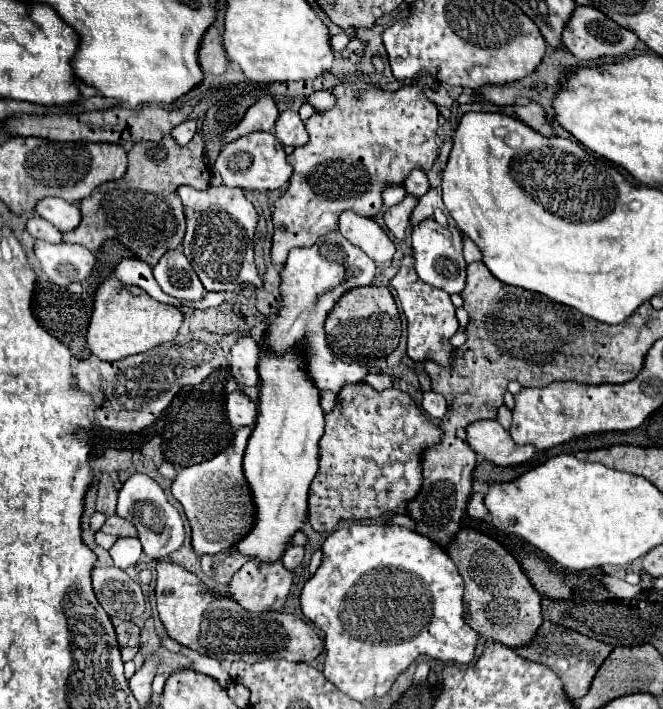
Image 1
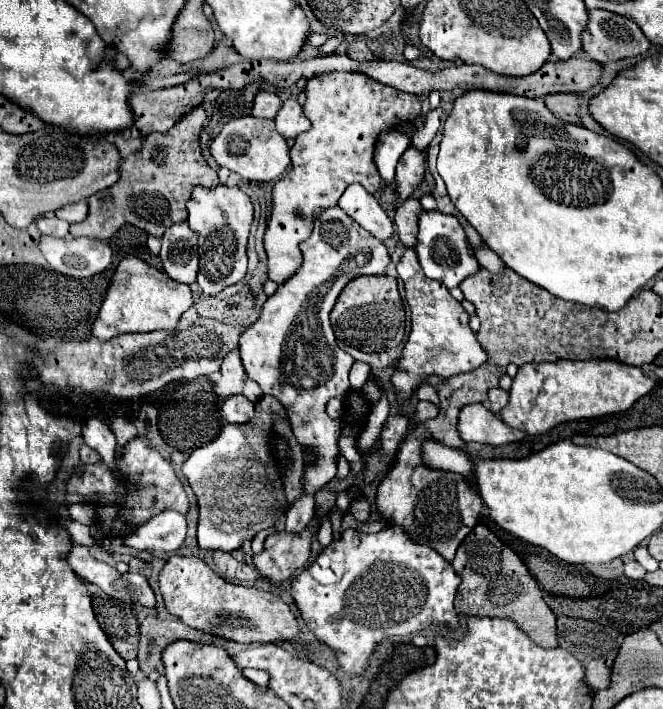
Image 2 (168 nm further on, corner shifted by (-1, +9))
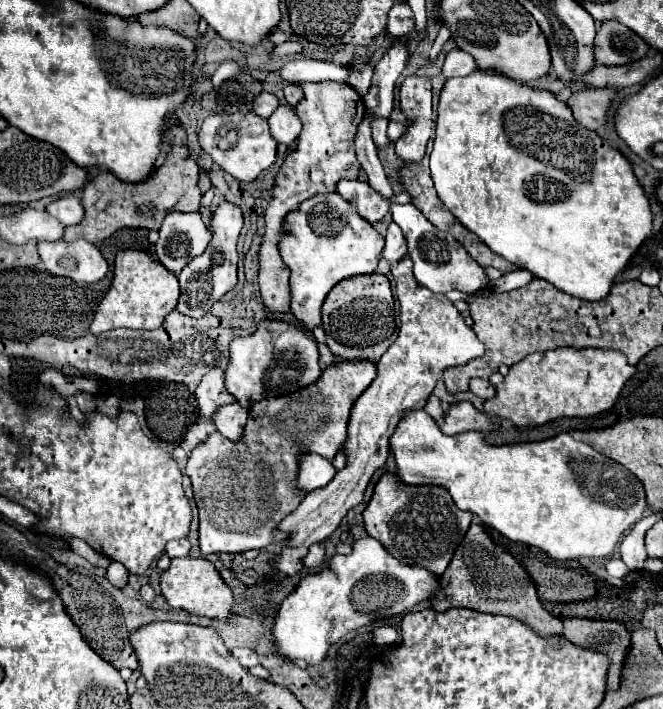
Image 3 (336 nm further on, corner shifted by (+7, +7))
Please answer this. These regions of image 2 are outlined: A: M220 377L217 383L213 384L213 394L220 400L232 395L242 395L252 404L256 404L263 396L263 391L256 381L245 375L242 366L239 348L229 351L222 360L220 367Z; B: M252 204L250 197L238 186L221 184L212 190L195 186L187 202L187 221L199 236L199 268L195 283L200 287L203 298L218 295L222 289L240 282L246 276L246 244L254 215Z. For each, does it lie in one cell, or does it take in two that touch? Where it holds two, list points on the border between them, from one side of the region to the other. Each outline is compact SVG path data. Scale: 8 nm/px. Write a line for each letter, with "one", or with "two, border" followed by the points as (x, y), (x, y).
A: one
B: one

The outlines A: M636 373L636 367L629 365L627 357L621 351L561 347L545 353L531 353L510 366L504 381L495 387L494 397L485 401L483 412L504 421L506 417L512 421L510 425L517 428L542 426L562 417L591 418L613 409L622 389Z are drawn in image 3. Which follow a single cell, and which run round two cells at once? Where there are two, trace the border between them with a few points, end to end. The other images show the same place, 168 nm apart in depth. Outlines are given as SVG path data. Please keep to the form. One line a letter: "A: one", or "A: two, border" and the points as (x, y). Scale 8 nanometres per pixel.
A: one

